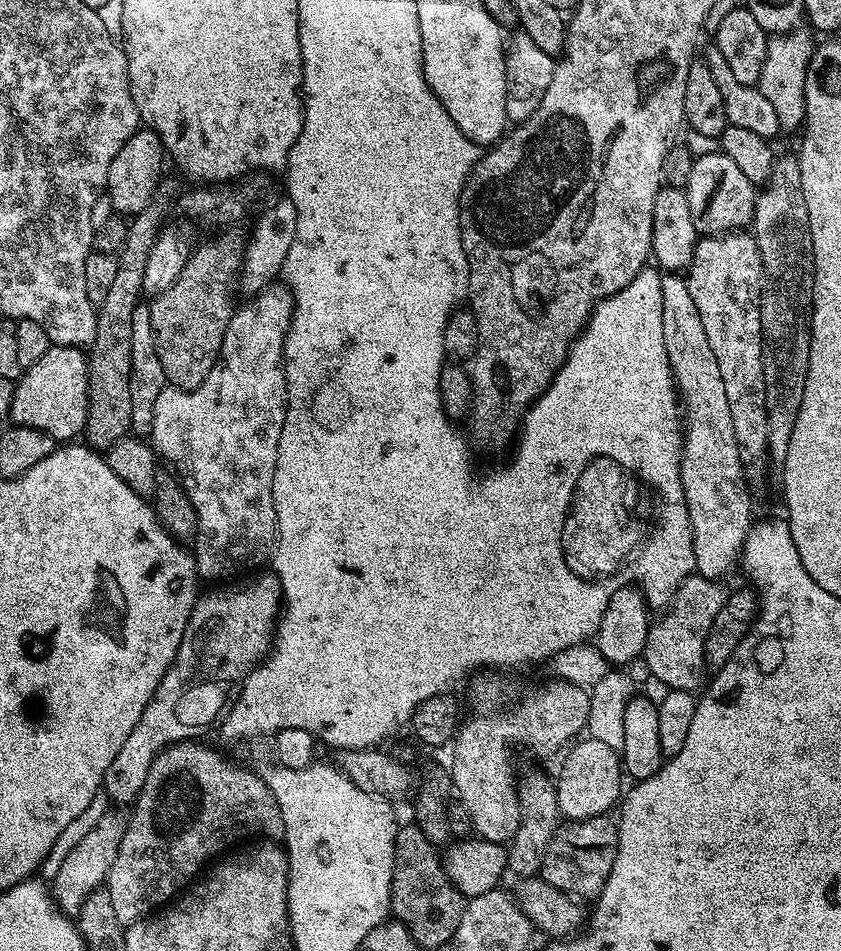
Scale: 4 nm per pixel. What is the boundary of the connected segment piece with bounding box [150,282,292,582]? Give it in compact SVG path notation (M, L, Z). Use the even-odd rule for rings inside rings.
M273 282L263 290L255 293L244 305L237 307L230 318L230 326L226 330L226 338L222 342L220 359L210 370L210 374L196 388L174 388L165 386L162 394L158 394L158 402L154 402L154 422L150 433L150 443L156 449L157 457L164 460L169 469L180 479L180 485L186 490L190 502L194 502L194 510L198 514L198 530L194 541L196 557L196 575L201 581L228 582L231 576L240 576L251 568L269 559L276 543L276 511L274 510L274 470L278 458L278 442L280 441L280 425L286 411L286 385L284 382L284 339L292 321L292 292L287 284Z

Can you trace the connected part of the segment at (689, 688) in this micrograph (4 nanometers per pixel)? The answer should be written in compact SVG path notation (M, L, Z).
M693 574L686 577L678 586L670 607L661 615L665 616L649 627L642 661L648 667L649 674L665 684L665 689L677 688L683 692L695 693L705 683L706 634L710 634L710 626L714 623L718 610L722 610L726 595L726 588L720 584L723 583L719 579L710 576Z

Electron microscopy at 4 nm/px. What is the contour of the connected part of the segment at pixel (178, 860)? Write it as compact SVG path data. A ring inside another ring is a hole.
M188 742L183 746L176 746L171 750L160 752L153 762L152 769L149 772L149 777L146 778L145 785L142 786L139 796L135 798L134 803L131 805L130 809L132 809L132 817L130 815L127 817L124 826L122 846L114 858L114 866L110 866L108 879L106 881L106 889L110 894L111 905L114 906L114 911L118 916L118 922L123 924L123 926L130 925L135 920L143 920L145 916L155 913L157 910L163 909L165 905L167 905L169 901L171 901L173 897L175 897L177 893L179 893L181 889L183 889L185 885L187 885L189 881L191 881L193 877L195 877L197 873L199 873L201 869L209 863L207 860L210 859L211 856L217 855L216 857L219 857L221 855L219 852L222 851L223 848L230 847L235 840L240 840L243 836L256 836L252 838L283 837L284 823L282 822L282 810L278 810L278 802L274 798L274 794L270 790L270 786L266 786L263 775L256 773L255 776L250 769L243 768L242 765L235 764L232 760L227 760L222 753L215 752L214 749L206 748L204 745L198 743L202 742Z

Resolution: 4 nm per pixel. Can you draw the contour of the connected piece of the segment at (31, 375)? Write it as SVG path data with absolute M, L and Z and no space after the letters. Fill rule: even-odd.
M53 346L46 350L43 358L38 358L34 366L23 369L15 381L14 402L10 413L12 424L30 426L50 434L57 442L72 442L83 433L88 417L88 357L84 348L62 348Z

